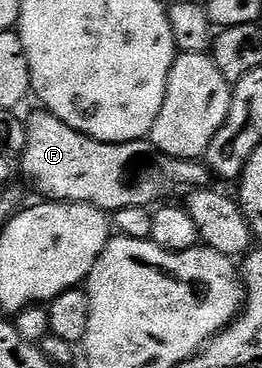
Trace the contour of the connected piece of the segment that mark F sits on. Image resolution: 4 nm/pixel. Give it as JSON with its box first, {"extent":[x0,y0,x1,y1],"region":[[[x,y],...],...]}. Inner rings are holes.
{"extent":[19,113,211,212],"region":[[[40,113],[28,115],[25,127],[27,144],[19,159],[19,170],[20,173],[21,170],[25,173],[26,180],[41,193],[42,199],[50,202],[82,202],[97,210],[112,212],[136,206],[149,208],[154,205],[153,201],[161,204],[166,200],[176,199],[173,198],[176,194],[185,196],[191,190],[200,190],[210,185],[211,175],[200,161],[167,156],[155,149],[148,140],[123,143],[100,142],[81,134],[53,114]]]}

